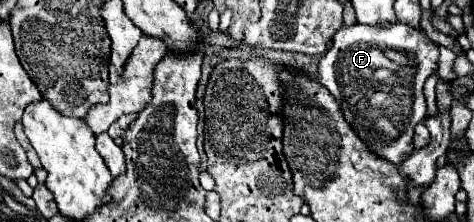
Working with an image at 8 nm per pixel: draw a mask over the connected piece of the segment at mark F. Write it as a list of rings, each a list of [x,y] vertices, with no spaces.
[[[396,22],[392,28],[344,26],[322,56],[320,84],[338,100],[346,122],[378,158],[400,166],[412,152],[414,126],[426,118],[424,82],[438,68],[438,46],[422,30]]]

